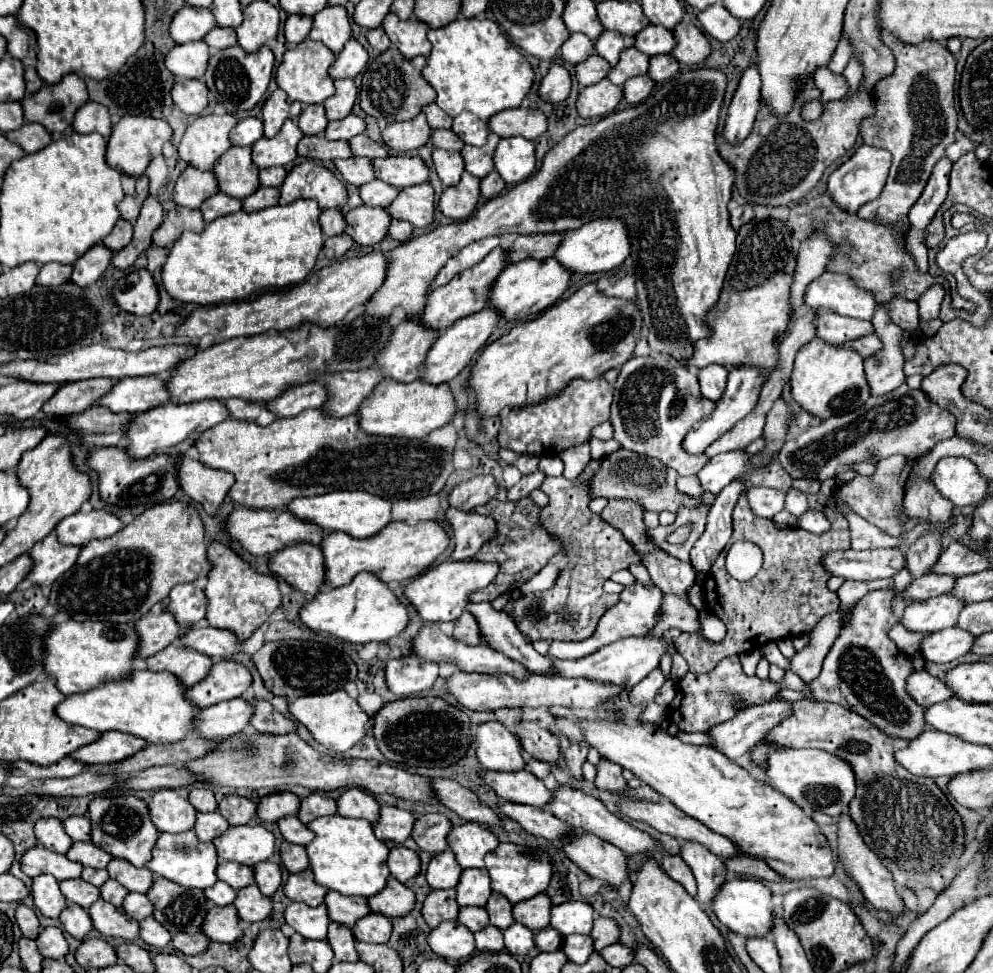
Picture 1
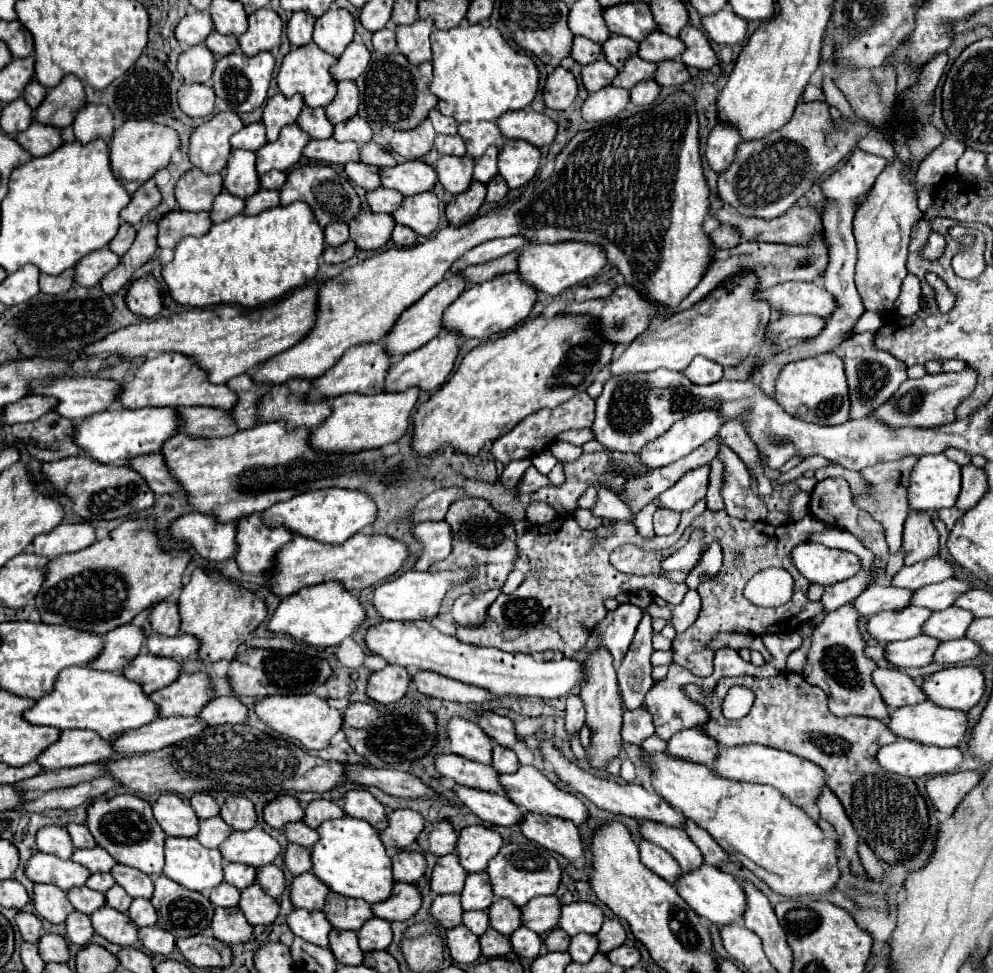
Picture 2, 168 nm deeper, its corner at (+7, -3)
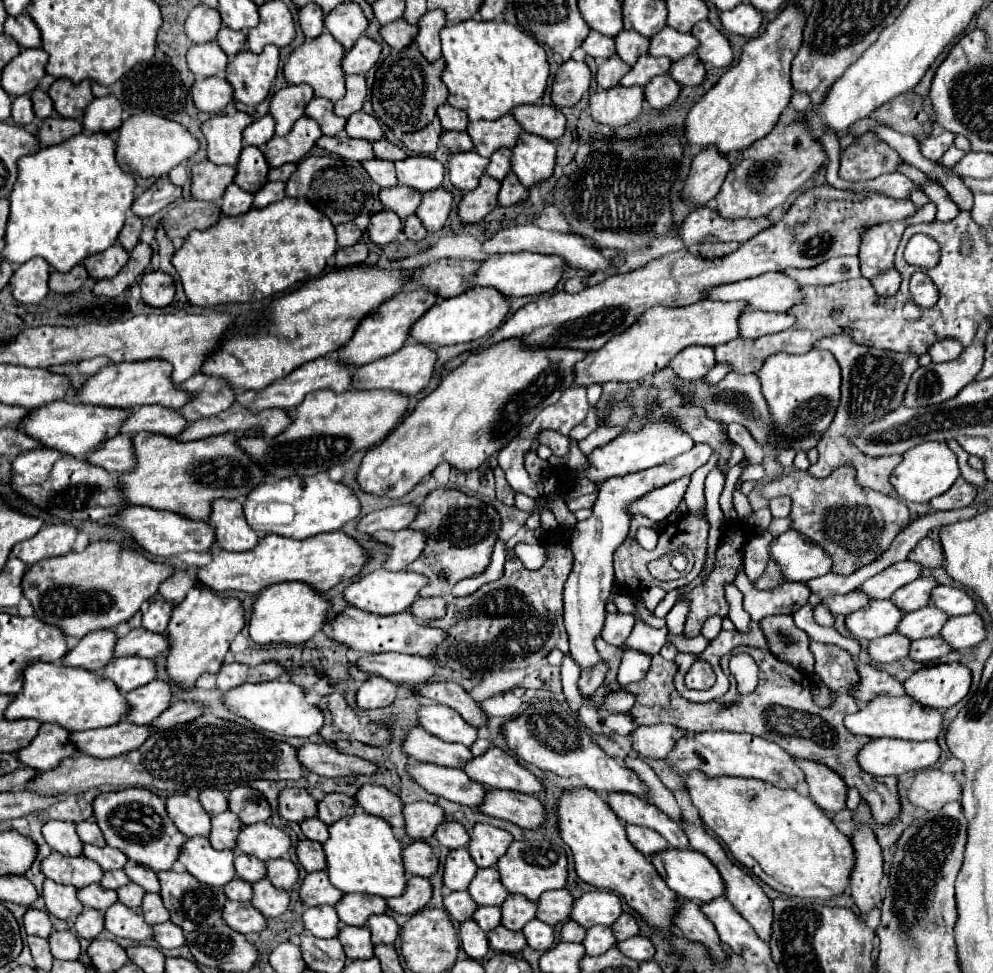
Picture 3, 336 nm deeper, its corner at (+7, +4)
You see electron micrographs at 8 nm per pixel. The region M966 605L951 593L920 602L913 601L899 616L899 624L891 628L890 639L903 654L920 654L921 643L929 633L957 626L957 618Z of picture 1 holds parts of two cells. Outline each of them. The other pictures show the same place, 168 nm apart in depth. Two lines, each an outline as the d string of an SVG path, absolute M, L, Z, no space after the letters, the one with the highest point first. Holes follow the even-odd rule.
M951 593L920 602L913 601L911 606L904 608L899 623L913 633L938 632L957 626L957 618L966 605L966 602Z
M899 623L891 628L889 636L903 654L914 656L921 653L921 643L929 636L929 633L913 633Z

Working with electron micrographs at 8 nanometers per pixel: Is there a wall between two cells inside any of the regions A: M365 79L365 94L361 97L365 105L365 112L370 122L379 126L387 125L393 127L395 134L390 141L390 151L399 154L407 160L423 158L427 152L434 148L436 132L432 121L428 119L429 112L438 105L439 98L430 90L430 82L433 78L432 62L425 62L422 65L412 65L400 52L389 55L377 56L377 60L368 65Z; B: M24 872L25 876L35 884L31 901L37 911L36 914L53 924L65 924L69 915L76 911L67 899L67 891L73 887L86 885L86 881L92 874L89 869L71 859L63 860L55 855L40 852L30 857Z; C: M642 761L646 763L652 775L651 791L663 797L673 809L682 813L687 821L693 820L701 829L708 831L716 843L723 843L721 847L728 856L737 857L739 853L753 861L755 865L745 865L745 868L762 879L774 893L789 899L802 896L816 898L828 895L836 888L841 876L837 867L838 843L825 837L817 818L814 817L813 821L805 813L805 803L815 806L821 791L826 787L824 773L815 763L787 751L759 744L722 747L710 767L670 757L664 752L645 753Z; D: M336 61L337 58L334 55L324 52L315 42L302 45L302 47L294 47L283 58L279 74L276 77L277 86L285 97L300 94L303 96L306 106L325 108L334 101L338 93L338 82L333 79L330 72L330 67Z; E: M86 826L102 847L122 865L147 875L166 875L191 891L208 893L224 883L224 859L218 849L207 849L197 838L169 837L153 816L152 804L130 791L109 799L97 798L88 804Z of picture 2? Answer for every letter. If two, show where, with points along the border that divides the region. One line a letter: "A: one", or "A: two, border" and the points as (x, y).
A: two, border (427, 118), (408, 130), (394, 131)
B: two, border (35, 884), (37, 882), (52, 883), (66, 892)
C: two, border (710, 767), (715, 774), (732, 780), (770, 784), (794, 804), (804, 808)
D: one
E: two, border (168, 836), (164, 840), (163, 845), (163, 873)

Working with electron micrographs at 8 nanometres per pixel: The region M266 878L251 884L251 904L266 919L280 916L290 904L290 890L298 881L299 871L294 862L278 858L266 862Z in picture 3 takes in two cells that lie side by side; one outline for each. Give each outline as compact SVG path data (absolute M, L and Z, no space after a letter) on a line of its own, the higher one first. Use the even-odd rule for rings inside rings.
M278 858L266 862L267 874L271 885L280 890L292 890L298 881L299 871L294 862Z
M269 878L251 884L253 896L251 904L266 919L280 916L290 904L290 891L280 890L271 885Z

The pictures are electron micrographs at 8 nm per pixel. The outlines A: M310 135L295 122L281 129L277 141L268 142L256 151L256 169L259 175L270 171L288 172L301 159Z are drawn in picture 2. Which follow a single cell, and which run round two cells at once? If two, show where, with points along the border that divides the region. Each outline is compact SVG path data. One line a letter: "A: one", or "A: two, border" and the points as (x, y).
A: one

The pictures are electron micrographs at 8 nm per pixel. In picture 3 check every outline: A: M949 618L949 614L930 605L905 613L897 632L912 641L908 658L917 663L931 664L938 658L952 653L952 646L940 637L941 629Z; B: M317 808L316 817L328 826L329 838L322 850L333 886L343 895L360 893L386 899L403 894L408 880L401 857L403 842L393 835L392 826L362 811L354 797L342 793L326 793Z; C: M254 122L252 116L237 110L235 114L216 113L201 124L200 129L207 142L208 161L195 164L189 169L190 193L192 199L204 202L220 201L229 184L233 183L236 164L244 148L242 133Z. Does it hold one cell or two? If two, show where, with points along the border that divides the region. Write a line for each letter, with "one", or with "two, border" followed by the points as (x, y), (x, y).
A: two, border (939, 636), (920, 637), (912, 641)
B: two, border (358, 808), (350, 815), (337, 819), (328, 827)
C: two, border (208, 161), (221, 164), (234, 167)

